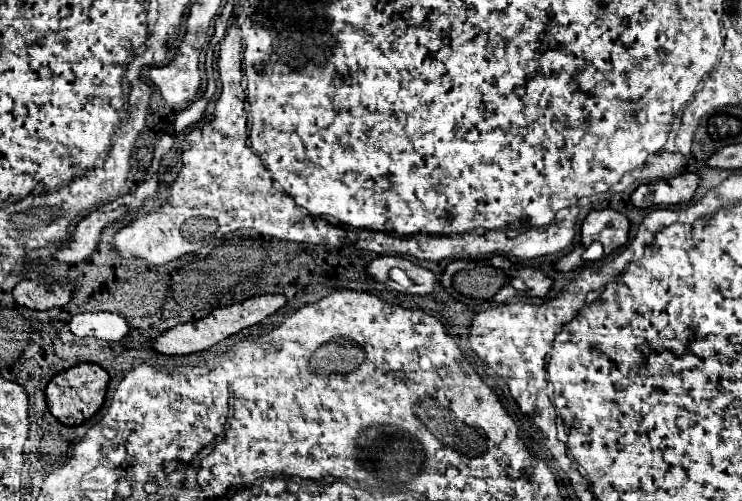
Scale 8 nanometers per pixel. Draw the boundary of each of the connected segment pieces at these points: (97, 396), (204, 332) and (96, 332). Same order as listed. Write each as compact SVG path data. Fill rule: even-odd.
M79 363L75 367L69 367L61 373L57 373L49 385L45 387L45 399L47 399L47 407L51 411L51 415L61 421L63 425L81 425L83 421L91 419L99 407L103 405L105 393L107 393L107 385L109 385L109 373L95 365L95 363Z
M261 295L261 297L251 297L251 299L245 299L245 301L229 305L229 307L219 307L213 313L209 313L205 319L183 323L183 325L177 325L173 329L167 329L165 333L161 333L157 339L153 339L149 343L149 349L157 351L157 353L163 353L163 355L197 353L197 351L213 347L215 343L219 343L225 337L231 337L231 335L239 333L245 327L251 327L251 325L263 321L265 317L269 317L271 313L275 313L283 305L285 305L285 297L283 295Z
M79 313L67 321L67 327L77 337L95 337L105 341L121 341L129 329L127 321L117 313Z

